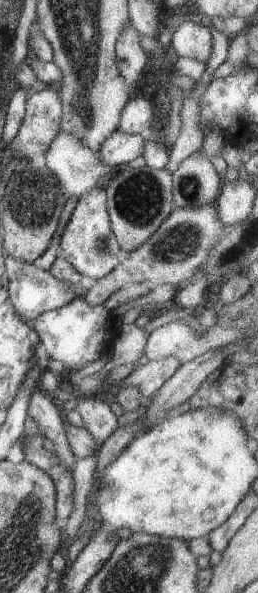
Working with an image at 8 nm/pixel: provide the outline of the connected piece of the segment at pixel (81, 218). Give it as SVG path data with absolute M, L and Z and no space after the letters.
M95 187L78 198L76 207L63 228L63 234L61 233L58 252L75 270L95 281L107 276L120 263L123 254L111 228L105 187Z

